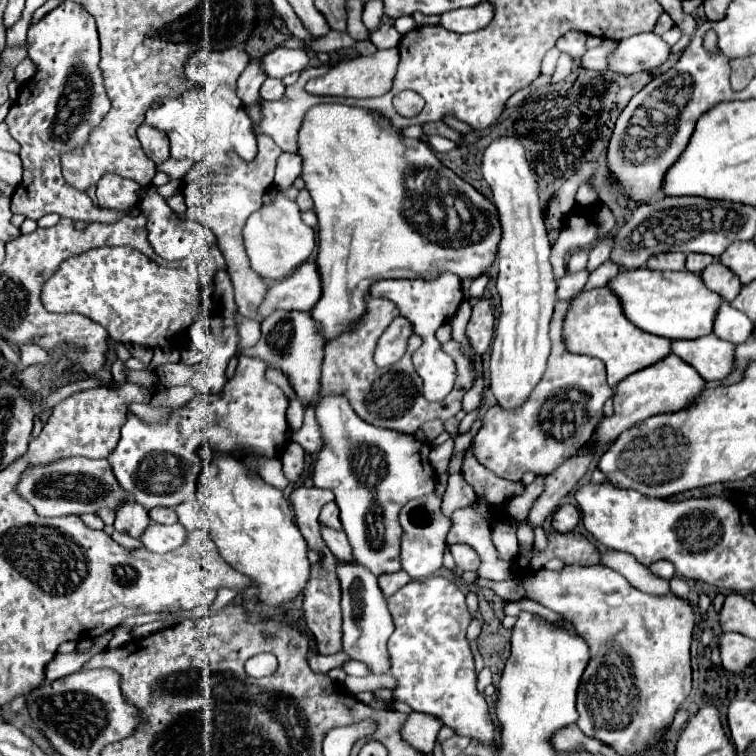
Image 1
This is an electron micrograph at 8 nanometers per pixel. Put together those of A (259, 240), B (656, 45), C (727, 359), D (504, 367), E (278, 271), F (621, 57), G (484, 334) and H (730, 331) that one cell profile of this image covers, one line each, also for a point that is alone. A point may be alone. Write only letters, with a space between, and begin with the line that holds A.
A E
B F
C
D
G
H

